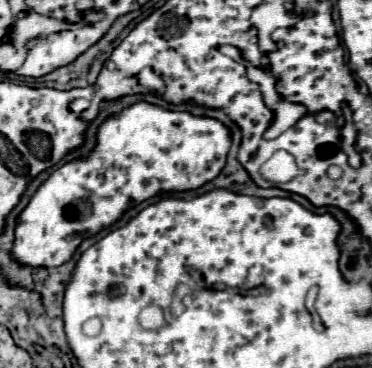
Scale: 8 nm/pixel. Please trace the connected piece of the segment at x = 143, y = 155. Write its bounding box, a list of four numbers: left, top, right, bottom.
[10,101,232,267]

